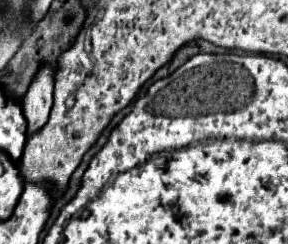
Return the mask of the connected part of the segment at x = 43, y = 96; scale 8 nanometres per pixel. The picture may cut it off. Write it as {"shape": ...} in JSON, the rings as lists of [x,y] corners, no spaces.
{"shape":[[[41,66],[23,100],[23,116],[27,120],[27,134],[39,132],[47,124],[47,114],[53,106],[53,68]]]}

